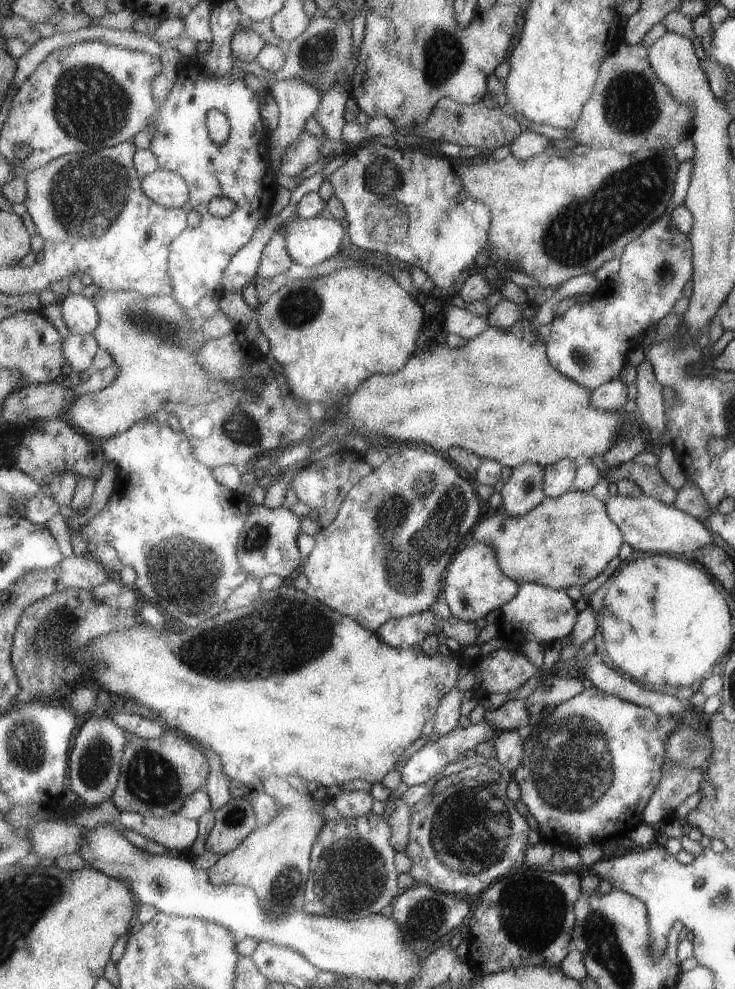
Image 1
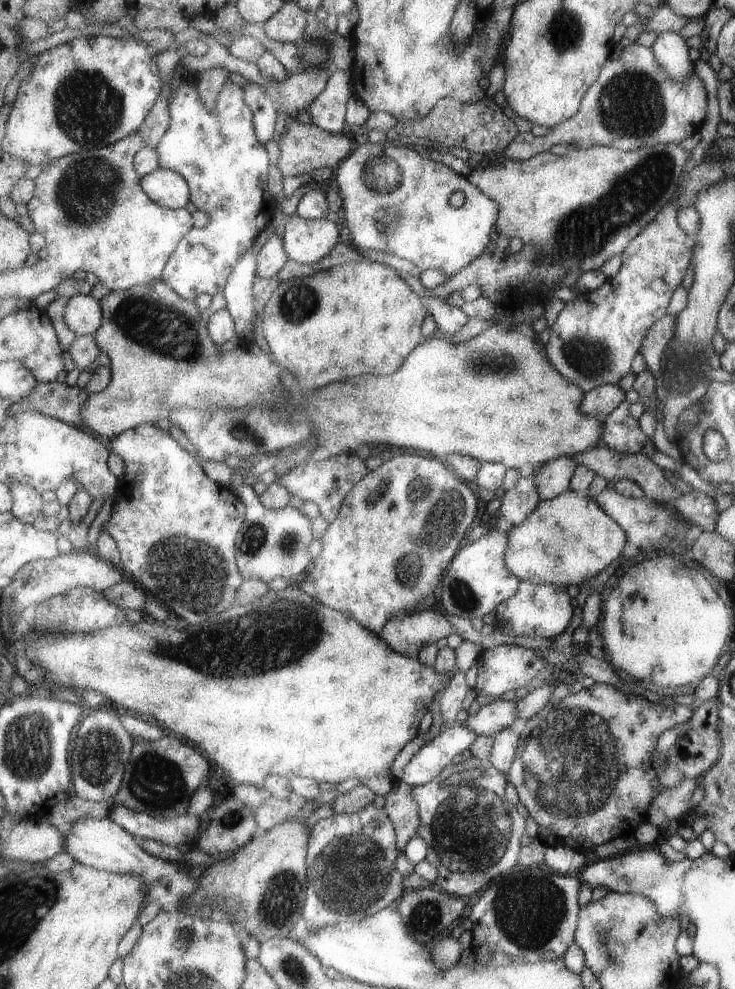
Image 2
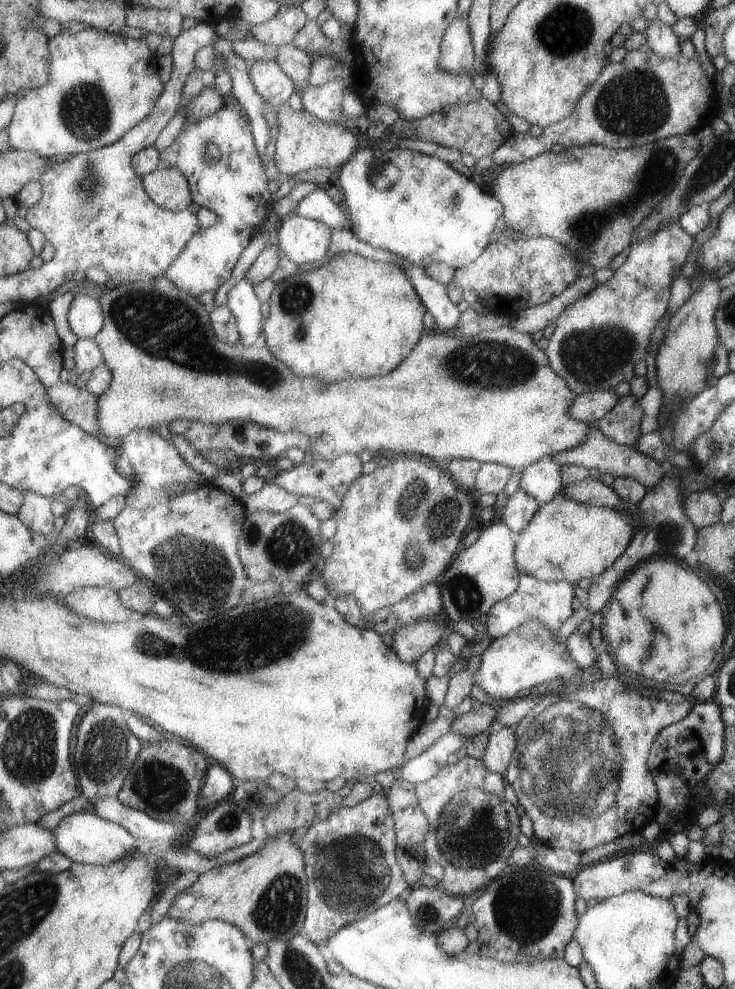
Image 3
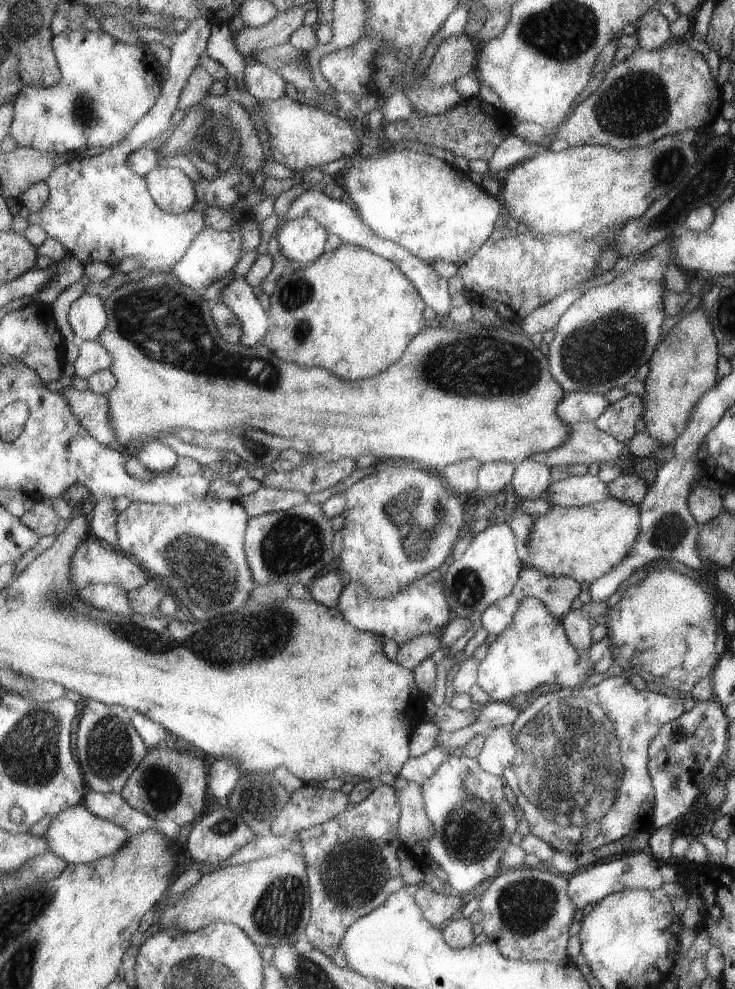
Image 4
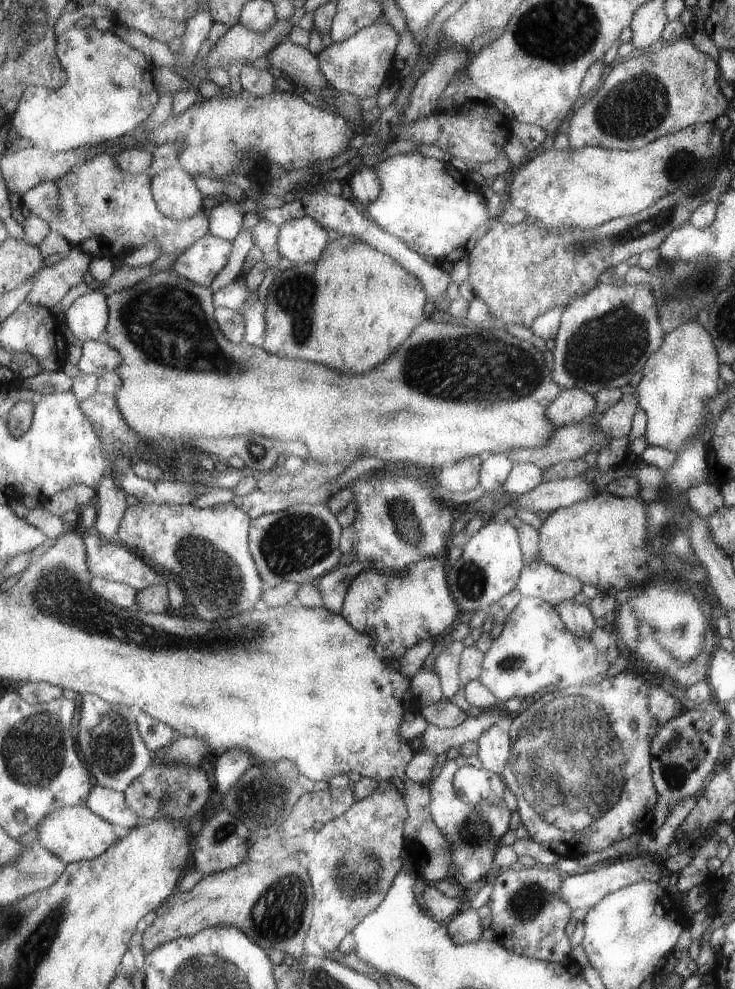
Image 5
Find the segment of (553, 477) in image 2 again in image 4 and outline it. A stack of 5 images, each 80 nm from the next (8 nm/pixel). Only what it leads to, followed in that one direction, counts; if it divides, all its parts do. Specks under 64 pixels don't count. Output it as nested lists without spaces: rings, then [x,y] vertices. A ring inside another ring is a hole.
[[[525,459],[519,463],[509,487],[521,499],[544,498],[551,484],[555,483],[552,468],[535,459]]]

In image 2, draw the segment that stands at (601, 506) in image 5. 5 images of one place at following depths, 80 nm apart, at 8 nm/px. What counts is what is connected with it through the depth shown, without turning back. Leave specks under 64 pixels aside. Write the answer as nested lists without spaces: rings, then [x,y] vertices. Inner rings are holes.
[[[565,491],[541,504],[529,518],[516,527],[506,527],[509,548],[508,567],[522,580],[560,587],[576,584],[601,574],[611,566],[627,546],[625,529],[586,493]]]

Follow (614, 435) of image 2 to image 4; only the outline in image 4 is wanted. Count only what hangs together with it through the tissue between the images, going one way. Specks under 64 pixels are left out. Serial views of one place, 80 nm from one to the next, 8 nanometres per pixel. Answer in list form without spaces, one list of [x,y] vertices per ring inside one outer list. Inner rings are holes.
[[[627,394],[616,403],[611,403],[595,422],[601,430],[608,432],[623,444],[629,444],[637,434],[635,422],[639,416],[644,418],[645,411],[643,398]]]

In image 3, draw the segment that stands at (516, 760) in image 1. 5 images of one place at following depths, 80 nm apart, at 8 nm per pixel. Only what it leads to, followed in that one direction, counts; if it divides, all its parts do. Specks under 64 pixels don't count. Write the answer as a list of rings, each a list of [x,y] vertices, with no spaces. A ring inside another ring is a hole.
[[[517,725],[503,726],[503,728],[498,727],[490,736],[487,750],[482,758],[488,771],[504,775],[508,770],[519,744],[516,732]]]

